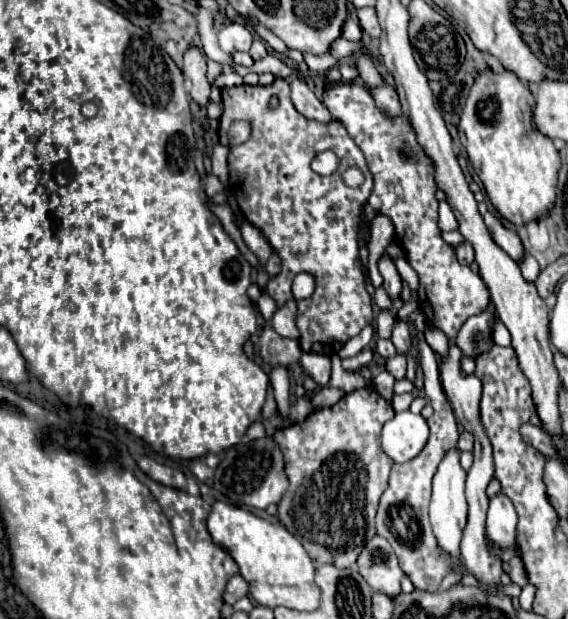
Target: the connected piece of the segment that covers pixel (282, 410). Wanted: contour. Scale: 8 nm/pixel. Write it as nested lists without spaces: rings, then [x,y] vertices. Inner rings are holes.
[[[278,366],[278,368],[272,368],[272,388],[274,388],[274,398],[276,398],[276,404],[278,404],[278,414],[282,418],[288,418],[288,410],[290,410],[290,400],[288,400],[288,372],[286,368]]]

